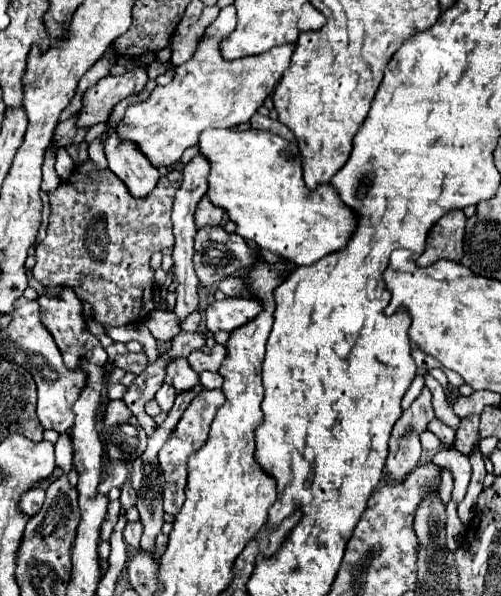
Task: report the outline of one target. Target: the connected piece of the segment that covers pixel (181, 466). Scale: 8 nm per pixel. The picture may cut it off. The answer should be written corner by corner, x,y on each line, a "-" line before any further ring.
204,389
200,395
196,395
194,401
190,403
190,407
180,417
176,429
170,433
168,441
164,443
164,447
158,453
160,467
162,467
162,473
164,473
164,479
166,479
166,485
164,485
164,511
170,513
170,515
178,515
180,509
182,509
182,505
184,505
184,487
186,487
186,475
188,475
188,465
186,465
188,457
192,453
196,453
206,443
210,421
214,419
216,411
224,405
224,401
226,401
226,397
224,397
222,389
214,389
214,391

